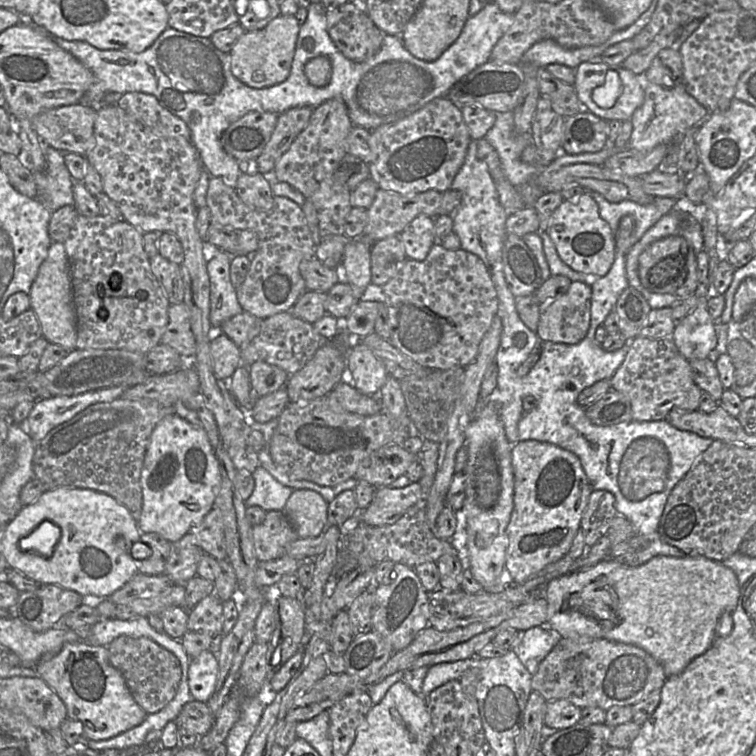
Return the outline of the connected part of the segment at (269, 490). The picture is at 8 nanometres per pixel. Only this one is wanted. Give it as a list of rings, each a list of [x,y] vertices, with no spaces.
[[[258,466],[253,474],[254,488],[247,500],[246,507],[259,506],[266,512],[284,511],[288,498],[295,489],[282,485],[266,469]]]

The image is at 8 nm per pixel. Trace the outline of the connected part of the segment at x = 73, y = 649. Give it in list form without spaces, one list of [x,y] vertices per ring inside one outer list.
[[[83,640],[69,642],[34,668],[62,699],[68,718],[83,724],[89,740],[115,737],[141,724],[147,716],[134,700],[122,673],[111,664],[107,646],[94,646]]]

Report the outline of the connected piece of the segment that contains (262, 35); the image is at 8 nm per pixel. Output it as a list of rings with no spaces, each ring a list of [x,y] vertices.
[[[280,14],[263,29],[244,32],[229,52],[232,74],[252,88],[266,88],[284,82],[291,71],[300,25],[294,16]]]

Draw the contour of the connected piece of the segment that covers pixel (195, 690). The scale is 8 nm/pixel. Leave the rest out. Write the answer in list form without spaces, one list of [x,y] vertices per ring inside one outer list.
[[[203,651],[190,659],[188,684],[192,698],[207,702],[213,694],[218,678],[218,656],[210,651]]]

